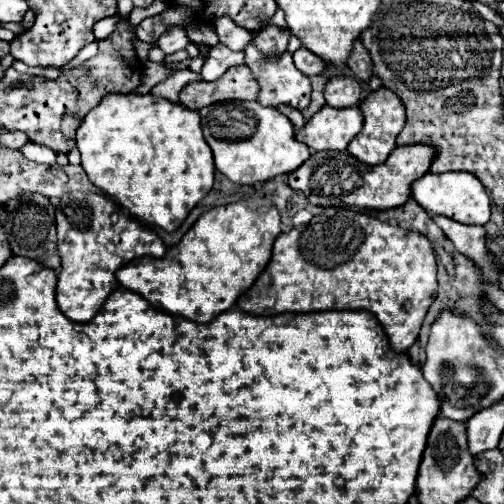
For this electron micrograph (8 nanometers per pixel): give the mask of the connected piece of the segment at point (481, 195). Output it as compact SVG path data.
M470 172L426 174L412 184L412 198L430 216L446 216L460 224L478 224L478 226L484 226L490 220L490 198L480 180Z

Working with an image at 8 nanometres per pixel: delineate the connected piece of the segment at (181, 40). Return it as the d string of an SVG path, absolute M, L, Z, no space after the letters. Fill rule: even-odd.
M170 26L160 38L158 38L158 46L164 50L164 54L174 54L182 48L188 46L188 36L186 36L186 30L182 26Z

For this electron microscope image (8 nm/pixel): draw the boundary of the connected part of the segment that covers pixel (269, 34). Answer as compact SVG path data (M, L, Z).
M266 26L260 34L254 36L260 52L264 52L268 56L280 56L286 50L288 38L290 38L290 32L286 28L278 28L278 26Z

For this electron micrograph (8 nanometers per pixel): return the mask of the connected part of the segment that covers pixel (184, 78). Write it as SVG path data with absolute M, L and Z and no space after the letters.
M180 70L180 72L174 72L172 76L168 76L164 82L156 84L150 94L152 96L160 96L160 98L168 98L172 102L178 102L178 94L180 90L188 84L188 82L194 82L194 80L200 80L200 76L192 70Z

